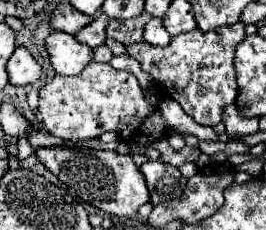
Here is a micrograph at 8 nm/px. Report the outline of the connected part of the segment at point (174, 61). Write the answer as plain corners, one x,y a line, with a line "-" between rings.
239,21
209,33
193,29
189,33
175,35
165,47
153,47
145,41
139,41
135,45
127,45
127,55
137,59
141,69
155,79
157,87
167,97
175,99
189,117
193,117
199,125
213,127
221,121
223,107
235,103
237,81
233,69
233,53
239,41
243,41
243,35
245,25

